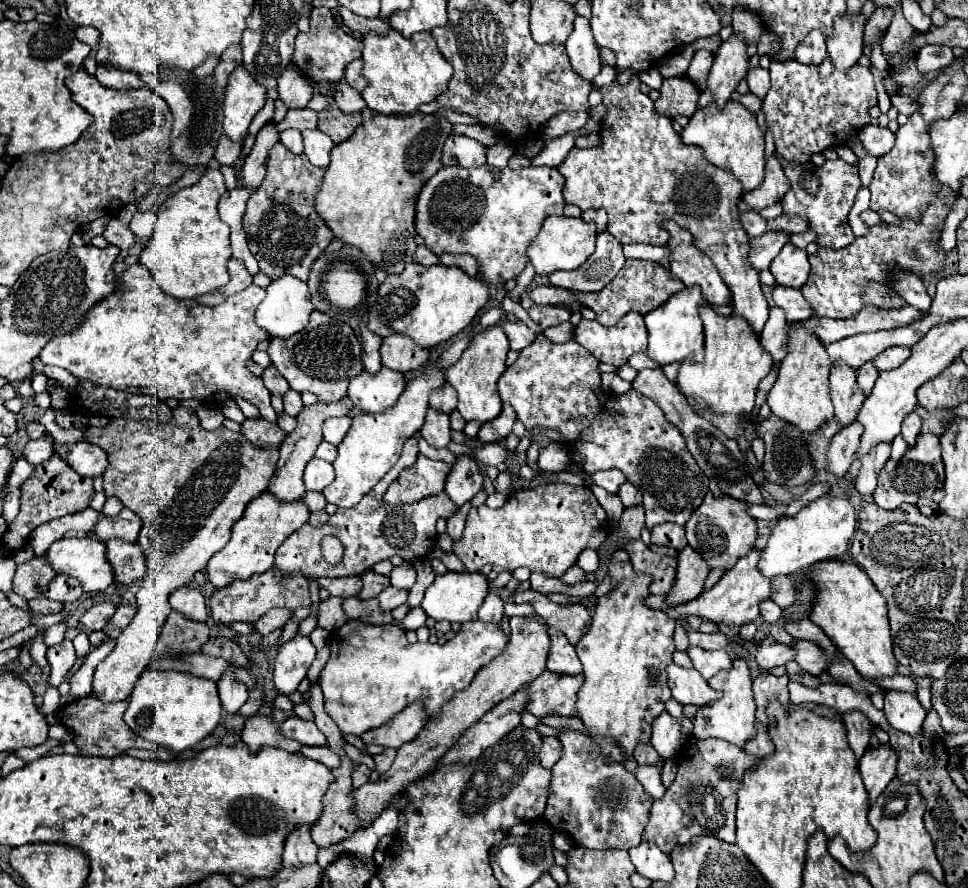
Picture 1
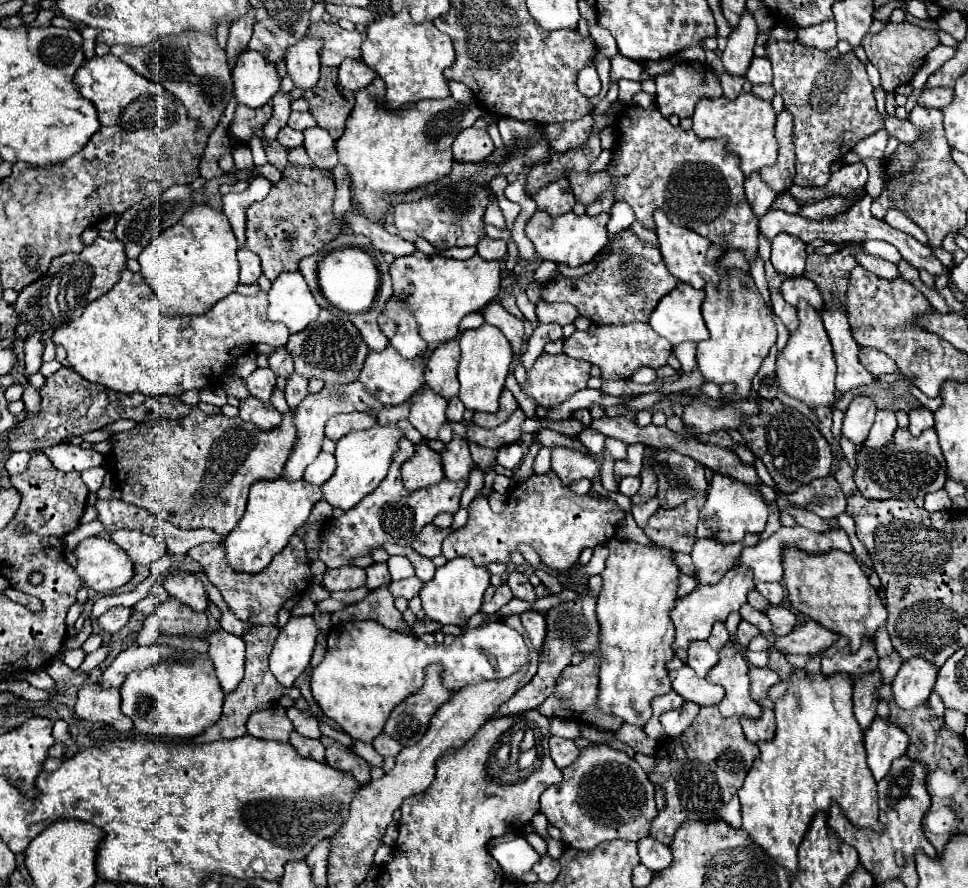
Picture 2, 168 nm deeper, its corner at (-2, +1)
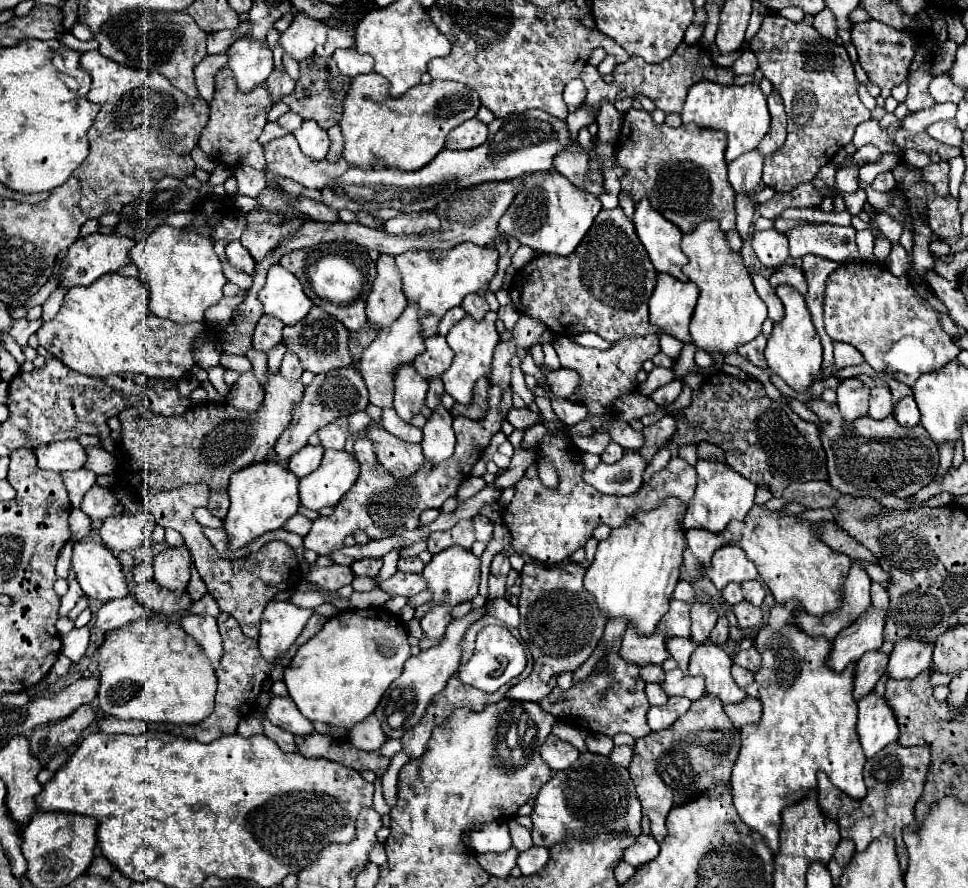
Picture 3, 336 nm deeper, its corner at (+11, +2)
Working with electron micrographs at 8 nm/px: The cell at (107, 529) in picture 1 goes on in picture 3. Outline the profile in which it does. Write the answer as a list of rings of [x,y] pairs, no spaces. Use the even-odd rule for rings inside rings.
[[[93,485],[83,501],[81,501],[81,509],[91,517],[91,519],[107,519],[111,515],[119,515],[123,509],[121,501],[115,497],[113,489],[109,487],[101,487],[101,485]]]

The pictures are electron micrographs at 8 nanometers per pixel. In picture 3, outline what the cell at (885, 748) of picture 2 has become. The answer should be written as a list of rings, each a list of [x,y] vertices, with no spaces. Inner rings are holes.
[[[875,691],[859,699],[859,721],[857,733],[865,751],[865,757],[873,757],[885,745],[897,741],[899,727],[893,709],[887,705],[885,697],[879,697]]]

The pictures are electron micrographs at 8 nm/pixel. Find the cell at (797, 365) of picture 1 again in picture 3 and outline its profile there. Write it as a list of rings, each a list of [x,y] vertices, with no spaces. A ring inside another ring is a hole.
[[[779,285],[775,291],[785,307],[785,315],[779,323],[773,325],[771,337],[767,339],[767,347],[765,347],[765,359],[771,373],[779,375],[791,389],[805,391],[813,385],[813,375],[821,371],[821,361],[823,361],[821,339],[811,321],[811,313],[805,305],[805,297],[799,291],[795,291],[795,287],[791,285]]]

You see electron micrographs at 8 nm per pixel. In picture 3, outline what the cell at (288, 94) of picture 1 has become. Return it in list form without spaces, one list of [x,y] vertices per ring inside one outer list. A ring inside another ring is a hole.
[[[297,13],[293,23],[285,33],[281,33],[279,43],[285,53],[293,55],[297,61],[315,53],[315,47],[327,41],[327,23],[313,19],[305,13]]]

